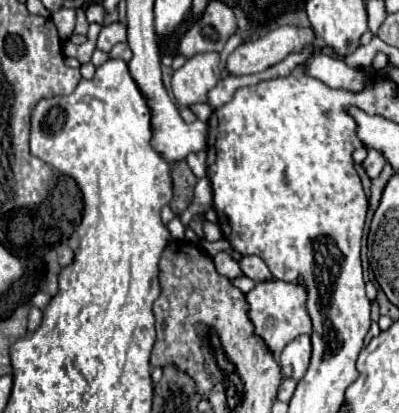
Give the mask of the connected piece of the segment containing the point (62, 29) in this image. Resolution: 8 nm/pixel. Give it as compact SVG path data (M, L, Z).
M56 11L52 15L52 21L60 33L62 41L68 41L74 33L74 25L76 25L76 11Z

